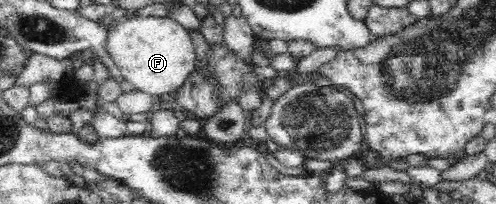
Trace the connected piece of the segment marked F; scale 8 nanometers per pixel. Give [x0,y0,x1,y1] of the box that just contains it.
[108,17,196,99]

